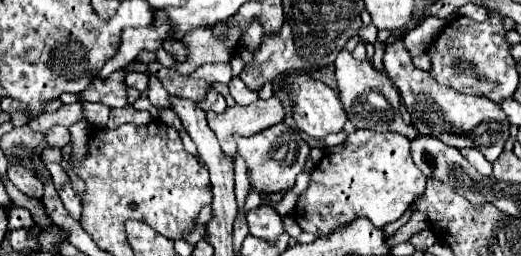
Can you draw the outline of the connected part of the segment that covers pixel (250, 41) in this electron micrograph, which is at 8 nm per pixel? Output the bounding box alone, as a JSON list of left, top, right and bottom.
[240,20,264,51]

